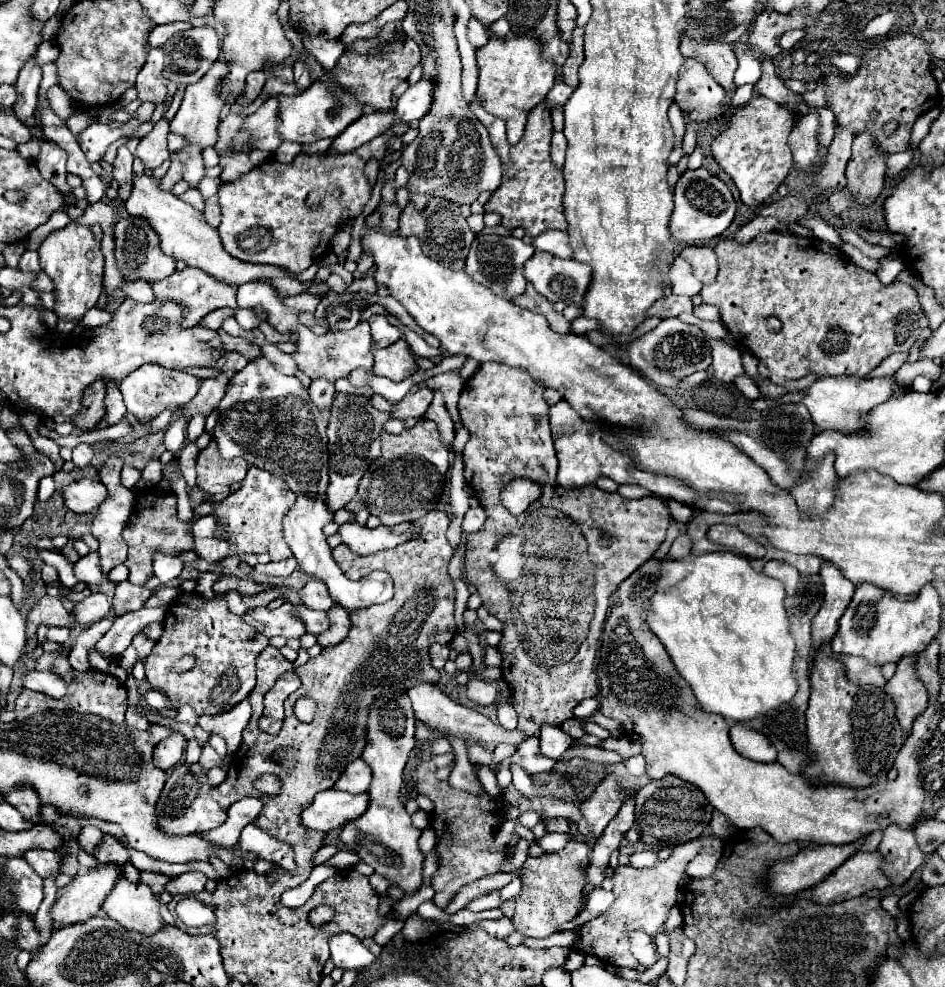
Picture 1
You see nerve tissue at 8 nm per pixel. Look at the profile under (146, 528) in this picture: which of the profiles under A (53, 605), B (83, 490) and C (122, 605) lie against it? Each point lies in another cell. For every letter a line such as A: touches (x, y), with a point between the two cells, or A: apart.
A: apart
B: apart
C: touches (135, 583)

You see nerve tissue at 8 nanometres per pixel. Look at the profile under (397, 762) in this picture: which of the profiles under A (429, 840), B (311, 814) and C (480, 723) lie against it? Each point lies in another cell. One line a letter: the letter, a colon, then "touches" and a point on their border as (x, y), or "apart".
A: touches (418, 844)
B: touches (362, 814)
C: touches (411, 706)

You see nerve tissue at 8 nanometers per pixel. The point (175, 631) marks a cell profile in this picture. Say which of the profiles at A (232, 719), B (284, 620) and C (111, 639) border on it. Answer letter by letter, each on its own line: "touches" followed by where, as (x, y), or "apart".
A: touches (225, 711)
B: touches (254, 627)
C: touches (165, 614)

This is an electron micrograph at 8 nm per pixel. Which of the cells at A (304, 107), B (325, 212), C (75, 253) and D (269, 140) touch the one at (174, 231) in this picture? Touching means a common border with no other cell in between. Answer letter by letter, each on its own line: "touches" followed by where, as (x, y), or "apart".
A: apart
B: touches (248, 260)
C: apart
D: apart

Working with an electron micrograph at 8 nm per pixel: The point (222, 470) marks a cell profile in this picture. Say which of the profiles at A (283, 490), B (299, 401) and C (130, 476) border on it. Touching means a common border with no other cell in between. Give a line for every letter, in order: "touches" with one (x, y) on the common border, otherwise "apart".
A: touches (209, 495)
B: touches (235, 457)
C: apart

